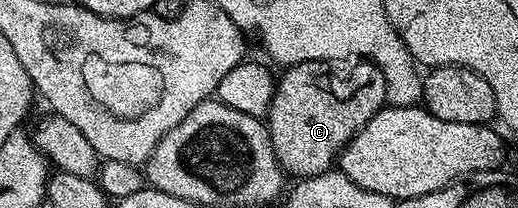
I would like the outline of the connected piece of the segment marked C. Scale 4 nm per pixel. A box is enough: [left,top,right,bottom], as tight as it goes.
[264,58,387,179]

